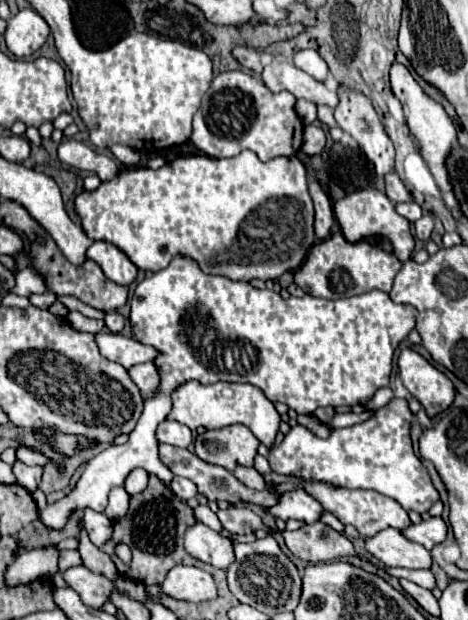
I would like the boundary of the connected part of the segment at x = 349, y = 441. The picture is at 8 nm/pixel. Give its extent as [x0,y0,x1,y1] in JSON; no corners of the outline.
[269,398,439,514]

